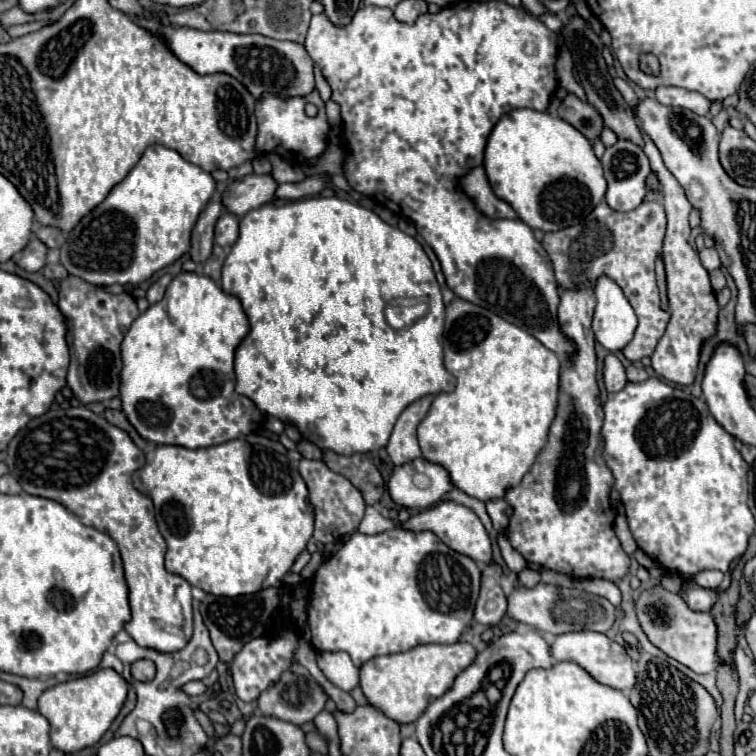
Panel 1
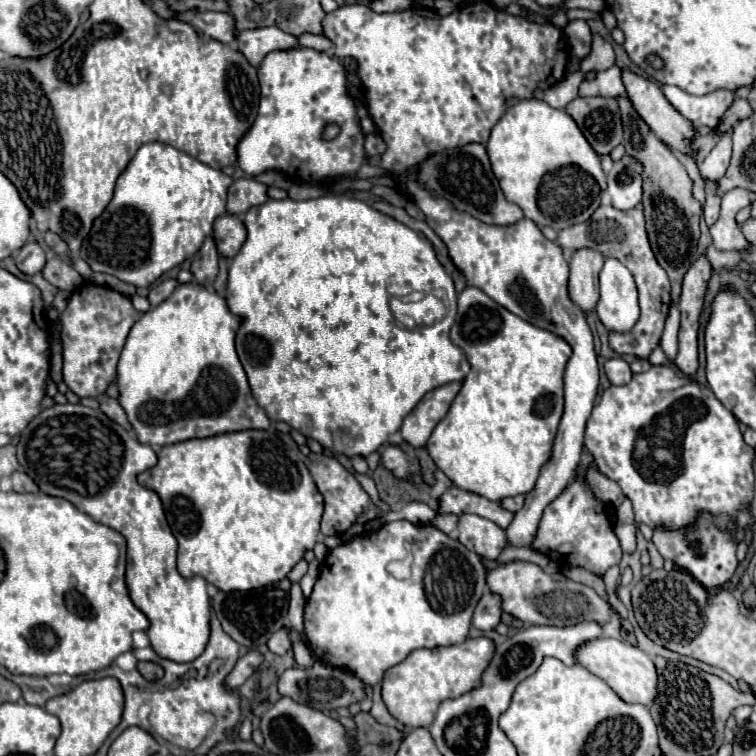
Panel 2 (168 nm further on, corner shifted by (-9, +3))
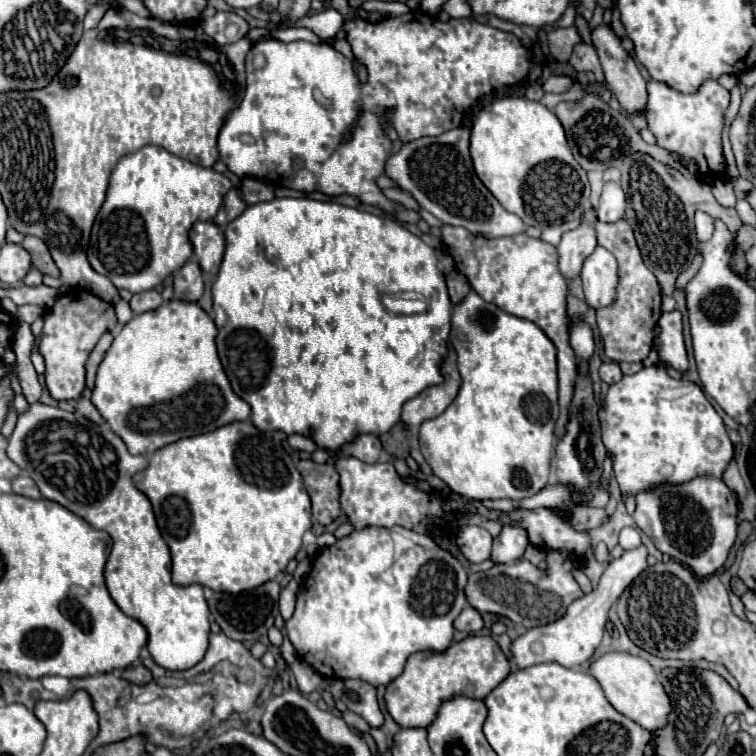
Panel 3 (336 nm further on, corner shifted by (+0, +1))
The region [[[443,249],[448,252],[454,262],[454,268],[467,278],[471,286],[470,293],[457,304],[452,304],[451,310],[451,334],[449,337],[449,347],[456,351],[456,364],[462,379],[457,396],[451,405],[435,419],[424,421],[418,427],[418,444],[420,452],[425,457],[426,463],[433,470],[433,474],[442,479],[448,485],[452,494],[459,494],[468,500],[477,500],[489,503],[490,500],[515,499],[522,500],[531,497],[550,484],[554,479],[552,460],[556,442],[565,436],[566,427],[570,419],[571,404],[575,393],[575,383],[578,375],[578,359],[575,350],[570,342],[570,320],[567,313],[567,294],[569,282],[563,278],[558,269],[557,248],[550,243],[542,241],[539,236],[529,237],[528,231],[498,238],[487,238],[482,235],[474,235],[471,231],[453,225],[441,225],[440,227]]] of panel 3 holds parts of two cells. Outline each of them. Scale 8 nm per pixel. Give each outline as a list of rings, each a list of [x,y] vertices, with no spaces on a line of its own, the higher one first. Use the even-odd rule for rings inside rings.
[[[444,224],[440,229],[443,249],[452,257],[455,270],[467,278],[472,291],[480,295],[486,303],[497,305],[505,313],[535,323],[553,341],[557,349],[560,408],[554,434],[556,442],[562,440],[570,419],[577,383],[578,359],[570,342],[571,316],[567,313],[569,282],[558,269],[556,246],[542,241],[539,236],[535,236],[535,239],[529,237],[527,230],[518,235],[487,238],[474,235],[461,226]]]
[[[472,290],[459,303],[452,305],[450,316],[451,334],[448,342],[449,347],[456,351],[456,364],[462,382],[457,396],[451,402],[451,405],[439,417],[424,421],[418,427],[420,452],[425,457],[426,463],[433,470],[432,473],[439,479],[442,479],[443,482],[445,481],[446,485],[453,492],[452,494],[459,494],[468,500],[477,500],[484,503],[503,498],[522,500],[531,497],[554,479],[552,468],[554,449],[556,447],[554,427],[560,415],[558,405],[557,349],[553,345],[553,341],[543,333],[543,330],[538,325],[528,321],[528,319],[520,319],[520,317],[515,317],[515,315],[509,315],[509,313],[499,309],[497,305],[486,303],[480,295]]]

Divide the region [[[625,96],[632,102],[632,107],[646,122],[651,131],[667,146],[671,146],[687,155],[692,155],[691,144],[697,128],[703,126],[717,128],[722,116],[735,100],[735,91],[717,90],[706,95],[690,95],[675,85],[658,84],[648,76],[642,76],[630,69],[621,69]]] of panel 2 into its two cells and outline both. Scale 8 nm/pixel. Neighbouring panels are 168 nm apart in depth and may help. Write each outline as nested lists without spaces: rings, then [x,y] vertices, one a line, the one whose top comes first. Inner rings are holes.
[[[621,69],[622,80],[625,88],[625,96],[632,102],[632,107],[640,118],[646,122],[651,131],[662,140],[667,146],[671,146],[687,155],[692,155],[691,144],[695,136],[695,129],[688,119],[684,119],[673,105],[665,99],[661,84],[648,76],[642,76],[630,69]]]
[[[675,85],[661,86],[665,99],[692,123],[692,128],[717,128],[722,116],[735,100],[735,91],[717,90],[706,95],[690,95]]]

